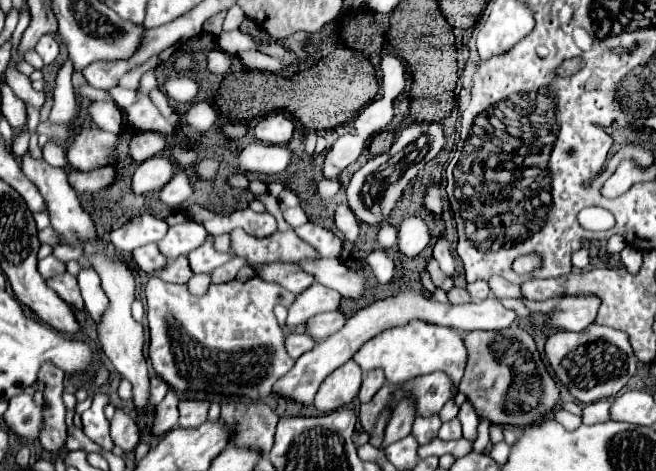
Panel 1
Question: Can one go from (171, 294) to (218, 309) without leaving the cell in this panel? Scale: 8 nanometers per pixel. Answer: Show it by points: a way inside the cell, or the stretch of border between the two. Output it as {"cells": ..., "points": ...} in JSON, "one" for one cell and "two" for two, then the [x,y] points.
{"cells":"one","points":[[193,315]]}

